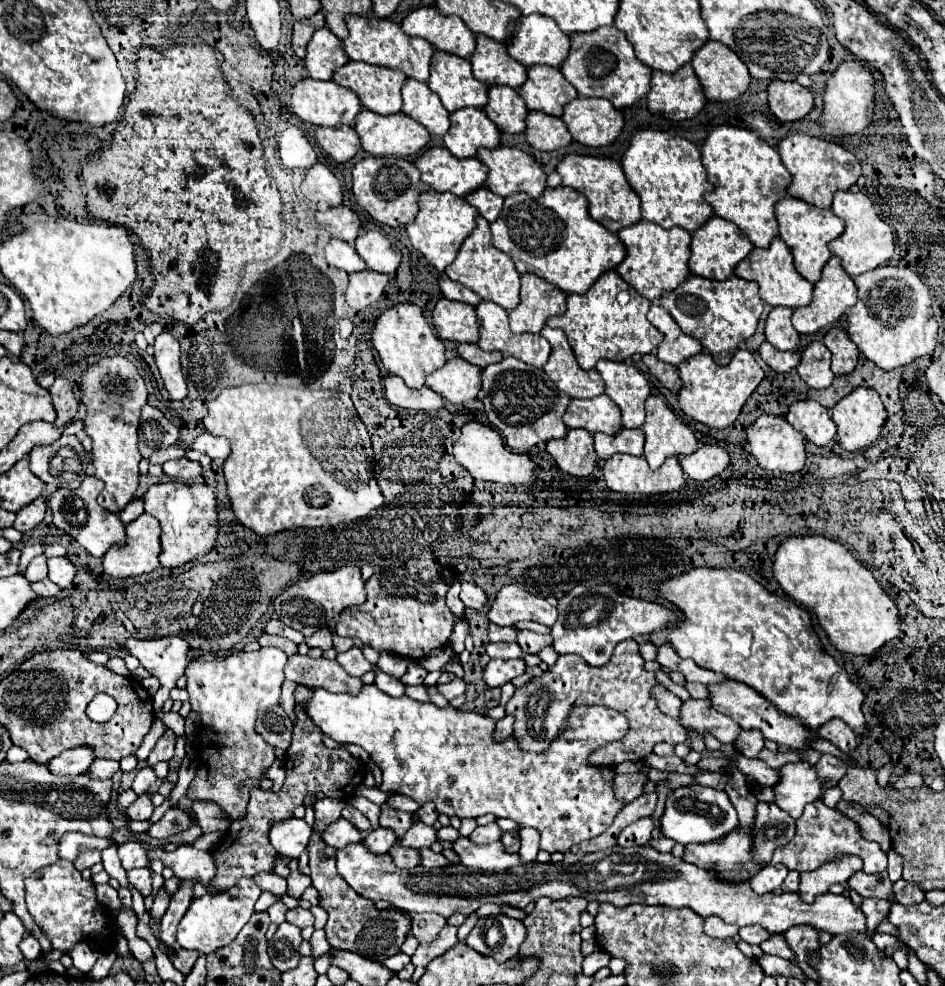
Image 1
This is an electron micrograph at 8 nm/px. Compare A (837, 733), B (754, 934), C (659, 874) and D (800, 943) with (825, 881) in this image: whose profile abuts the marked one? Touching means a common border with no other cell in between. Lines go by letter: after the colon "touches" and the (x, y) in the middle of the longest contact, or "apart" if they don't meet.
A: apart
B: apart
C: touches (814, 897)
D: apart

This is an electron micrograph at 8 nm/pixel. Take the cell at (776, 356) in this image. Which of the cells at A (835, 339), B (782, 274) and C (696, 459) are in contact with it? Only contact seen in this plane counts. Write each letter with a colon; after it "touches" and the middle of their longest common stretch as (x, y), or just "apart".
A: apart
B: apart
C: apart

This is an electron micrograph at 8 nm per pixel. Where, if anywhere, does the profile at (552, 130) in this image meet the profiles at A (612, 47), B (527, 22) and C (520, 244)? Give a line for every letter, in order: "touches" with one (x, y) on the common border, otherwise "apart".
A: apart
B: apart
C: apart

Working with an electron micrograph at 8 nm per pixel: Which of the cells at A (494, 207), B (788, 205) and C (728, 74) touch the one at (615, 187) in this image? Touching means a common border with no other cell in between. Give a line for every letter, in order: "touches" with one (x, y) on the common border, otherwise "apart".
A: apart
B: apart
C: apart

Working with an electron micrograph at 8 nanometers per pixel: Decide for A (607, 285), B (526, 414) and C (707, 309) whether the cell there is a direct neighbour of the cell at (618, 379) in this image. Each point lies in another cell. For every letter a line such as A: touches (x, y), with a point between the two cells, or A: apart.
A: touches (610, 359)
B: apart
C: apart

